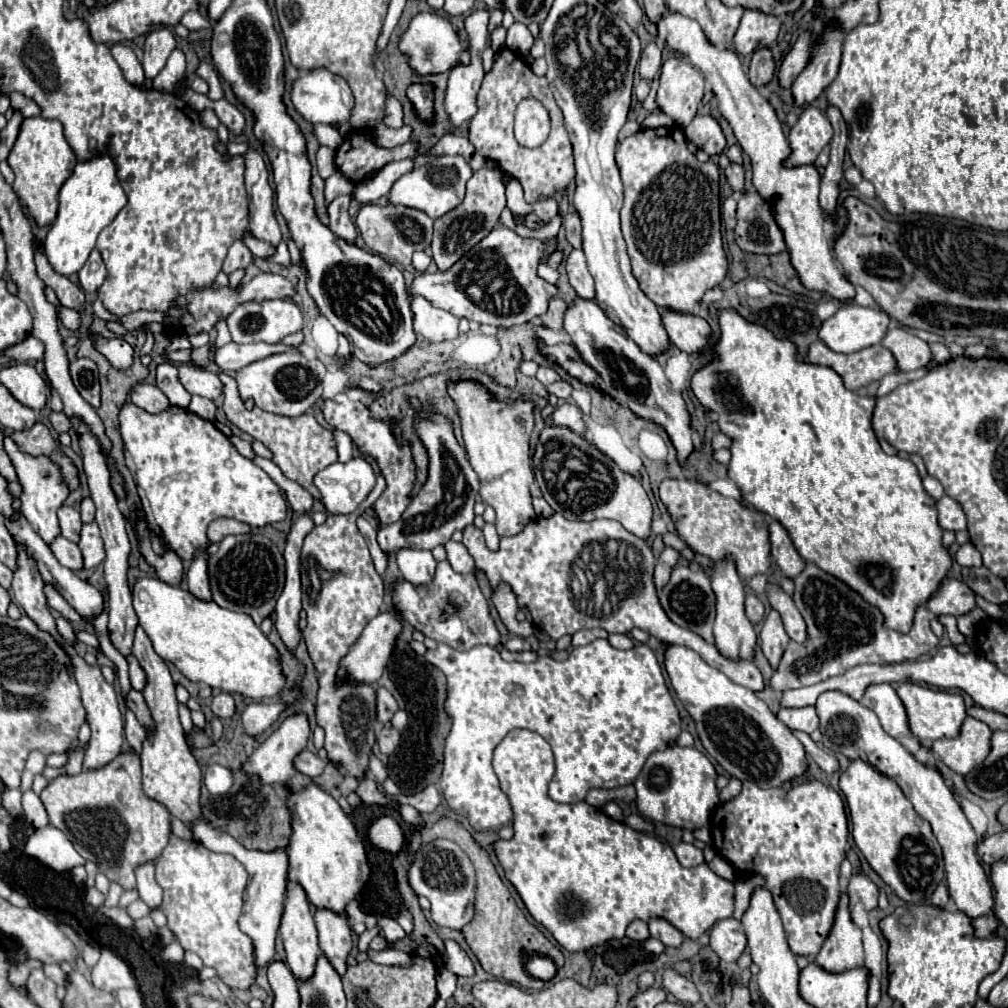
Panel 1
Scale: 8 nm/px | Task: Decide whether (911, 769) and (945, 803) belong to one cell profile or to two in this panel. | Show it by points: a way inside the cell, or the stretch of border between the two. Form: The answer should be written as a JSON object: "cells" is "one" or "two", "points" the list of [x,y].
{"cells":"one","points":[[940,800]]}

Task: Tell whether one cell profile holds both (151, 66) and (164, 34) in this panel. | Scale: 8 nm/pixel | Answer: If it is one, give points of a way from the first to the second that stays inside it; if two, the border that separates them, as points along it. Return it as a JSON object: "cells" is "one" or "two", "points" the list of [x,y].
{"cells":"one","points":[[154,64]]}

